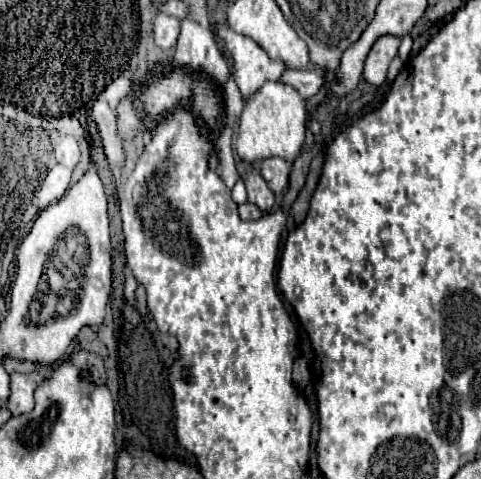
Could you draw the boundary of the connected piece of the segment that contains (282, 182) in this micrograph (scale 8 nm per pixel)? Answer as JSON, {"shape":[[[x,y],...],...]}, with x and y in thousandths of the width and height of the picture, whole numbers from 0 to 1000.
{"shape":[[[561,328],[561,332],[541,336],[532,349],[553,370],[553,382],[561,386],[561,395],[570,403],[582,403],[599,386],[603,353],[607,353],[607,340],[603,336],[590,336],[582,328]]]}

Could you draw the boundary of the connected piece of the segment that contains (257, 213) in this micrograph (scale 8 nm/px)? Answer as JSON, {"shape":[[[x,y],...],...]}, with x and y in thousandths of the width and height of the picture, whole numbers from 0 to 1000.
{"shape":[[[524,424],[499,428],[495,441],[499,441],[499,453],[503,453],[507,461],[524,461],[524,457],[541,457],[541,453],[545,453],[545,441],[541,441],[532,428],[524,428]]]}

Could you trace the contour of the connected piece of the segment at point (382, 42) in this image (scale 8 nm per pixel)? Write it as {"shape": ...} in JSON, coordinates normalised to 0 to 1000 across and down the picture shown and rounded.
{"shape":[[[790,77],[778,98],[769,102],[761,132],[757,132],[757,169],[769,177],[794,177],[802,169],[807,136],[823,119],[832,98],[827,77]]]}

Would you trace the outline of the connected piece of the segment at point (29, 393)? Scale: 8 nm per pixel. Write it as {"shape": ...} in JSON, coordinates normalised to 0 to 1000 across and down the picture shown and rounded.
{"shape":[[[79,775],[46,783],[46,779],[25,779],[21,783],[21,808],[25,808],[25,825],[17,833],[12,854],[25,858],[25,866],[46,866],[71,854],[71,816],[83,804],[87,787],[79,783]]]}

